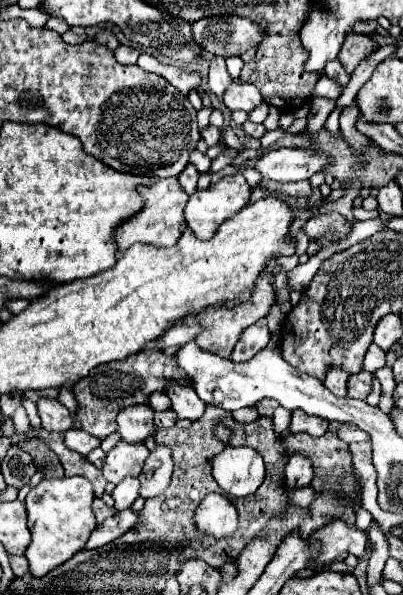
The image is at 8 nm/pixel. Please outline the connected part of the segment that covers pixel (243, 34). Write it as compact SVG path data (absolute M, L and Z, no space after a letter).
M211 16L193 22L197 44L209 54L229 58L241 56L249 48L257 48L265 30L241 16Z

